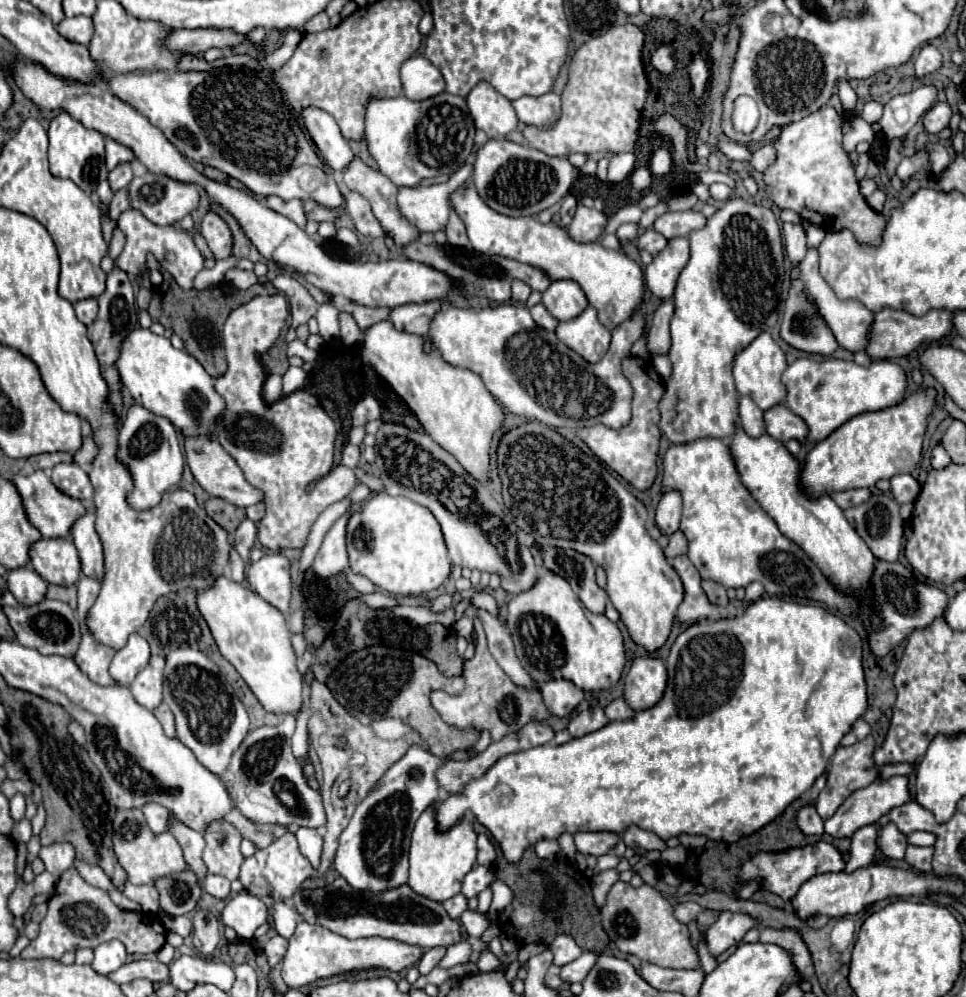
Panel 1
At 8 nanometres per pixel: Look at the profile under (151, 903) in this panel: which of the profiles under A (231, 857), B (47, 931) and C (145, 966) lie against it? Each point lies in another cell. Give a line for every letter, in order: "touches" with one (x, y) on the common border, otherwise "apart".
A: apart
B: touches (149, 912)
C: apart

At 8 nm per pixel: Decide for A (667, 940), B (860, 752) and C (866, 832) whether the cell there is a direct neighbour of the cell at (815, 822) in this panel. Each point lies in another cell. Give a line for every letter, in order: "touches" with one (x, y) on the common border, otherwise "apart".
A: apart
B: touches (818, 813)
C: apart

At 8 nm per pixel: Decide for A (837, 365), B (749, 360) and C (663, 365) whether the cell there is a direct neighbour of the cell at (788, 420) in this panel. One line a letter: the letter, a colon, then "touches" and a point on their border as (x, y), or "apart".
A: touches (800, 418)
B: touches (773, 406)
C: apart

